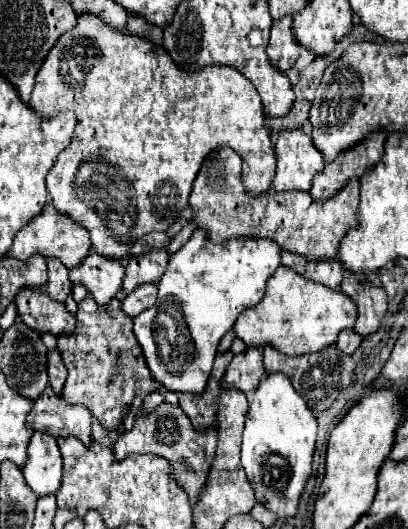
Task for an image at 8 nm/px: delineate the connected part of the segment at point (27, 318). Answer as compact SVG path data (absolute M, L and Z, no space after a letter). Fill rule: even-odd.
M22 289L16 295L16 307L20 319L36 331L60 335L76 329L76 315L72 315L62 301L52 301L44 289Z

